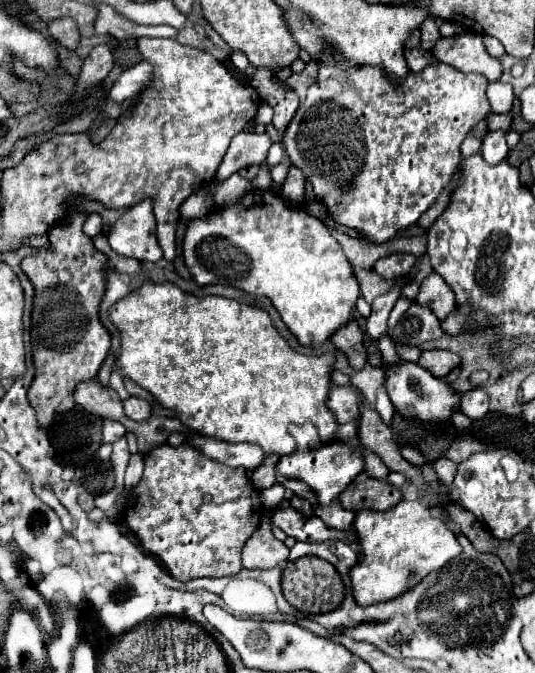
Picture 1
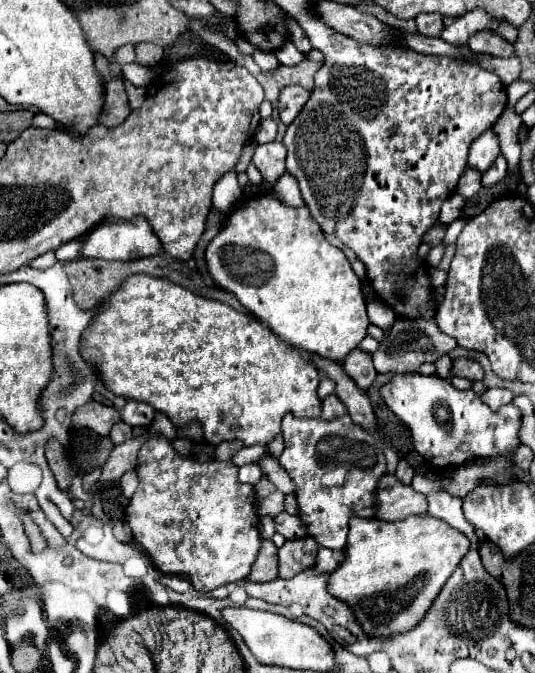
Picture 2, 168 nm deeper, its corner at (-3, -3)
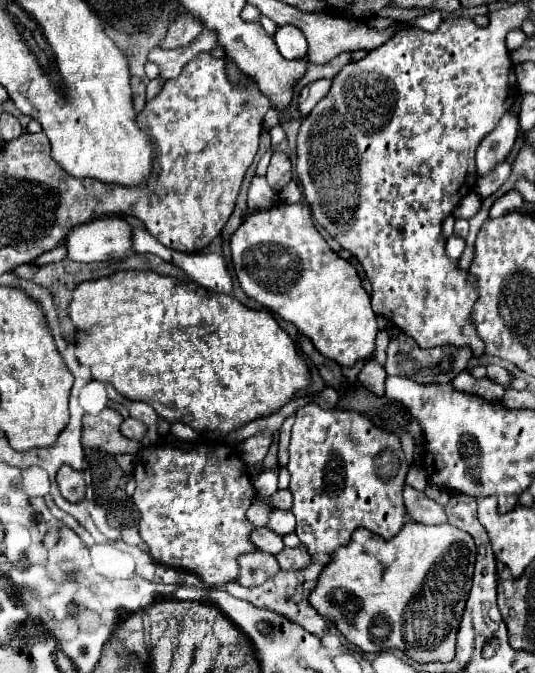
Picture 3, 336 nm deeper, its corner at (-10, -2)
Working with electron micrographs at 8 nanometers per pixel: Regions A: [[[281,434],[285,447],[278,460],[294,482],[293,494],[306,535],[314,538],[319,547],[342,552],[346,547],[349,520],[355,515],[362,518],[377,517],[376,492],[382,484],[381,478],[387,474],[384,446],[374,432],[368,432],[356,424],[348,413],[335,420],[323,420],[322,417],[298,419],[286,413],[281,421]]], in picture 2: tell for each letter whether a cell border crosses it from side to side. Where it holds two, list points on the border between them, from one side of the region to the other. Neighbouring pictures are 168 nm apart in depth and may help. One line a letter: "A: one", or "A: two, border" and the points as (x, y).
A: one

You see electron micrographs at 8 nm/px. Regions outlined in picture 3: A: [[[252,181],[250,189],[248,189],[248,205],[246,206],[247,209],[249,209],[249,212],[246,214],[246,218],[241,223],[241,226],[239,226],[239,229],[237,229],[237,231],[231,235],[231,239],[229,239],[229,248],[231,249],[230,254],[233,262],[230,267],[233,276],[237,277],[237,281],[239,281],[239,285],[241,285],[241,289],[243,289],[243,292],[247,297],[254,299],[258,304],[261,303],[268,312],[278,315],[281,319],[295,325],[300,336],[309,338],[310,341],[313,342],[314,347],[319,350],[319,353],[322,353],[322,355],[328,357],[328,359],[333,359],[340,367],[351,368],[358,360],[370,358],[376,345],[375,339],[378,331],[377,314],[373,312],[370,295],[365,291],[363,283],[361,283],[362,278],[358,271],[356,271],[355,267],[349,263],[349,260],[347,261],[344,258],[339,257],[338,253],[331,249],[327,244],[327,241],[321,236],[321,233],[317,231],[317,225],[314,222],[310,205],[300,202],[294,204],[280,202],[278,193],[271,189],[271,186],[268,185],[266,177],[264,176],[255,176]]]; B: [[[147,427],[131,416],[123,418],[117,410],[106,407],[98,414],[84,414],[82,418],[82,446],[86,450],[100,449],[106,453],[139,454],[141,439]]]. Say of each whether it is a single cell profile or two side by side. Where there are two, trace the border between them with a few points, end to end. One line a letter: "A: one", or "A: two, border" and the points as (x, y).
A: two, border (279, 202), (277, 201), (267, 208), (249, 211)
B: two, border (124, 418), (120, 422), (119, 430), (127, 438), (139, 442)

